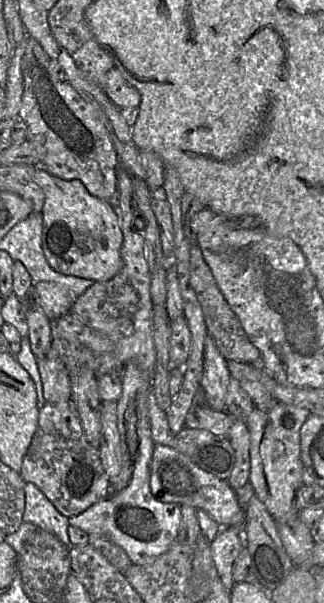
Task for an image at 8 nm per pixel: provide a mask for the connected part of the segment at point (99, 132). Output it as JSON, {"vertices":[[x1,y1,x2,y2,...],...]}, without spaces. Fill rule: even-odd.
{"vertices":[[28,33,25,34,25,52,21,61,23,93,18,118,28,129,28,141,37,145,43,170,63,180,79,180,88,192,98,199,108,202,116,210,118,156,100,112,67,82,59,82,48,71,52,60,42,46]]}

